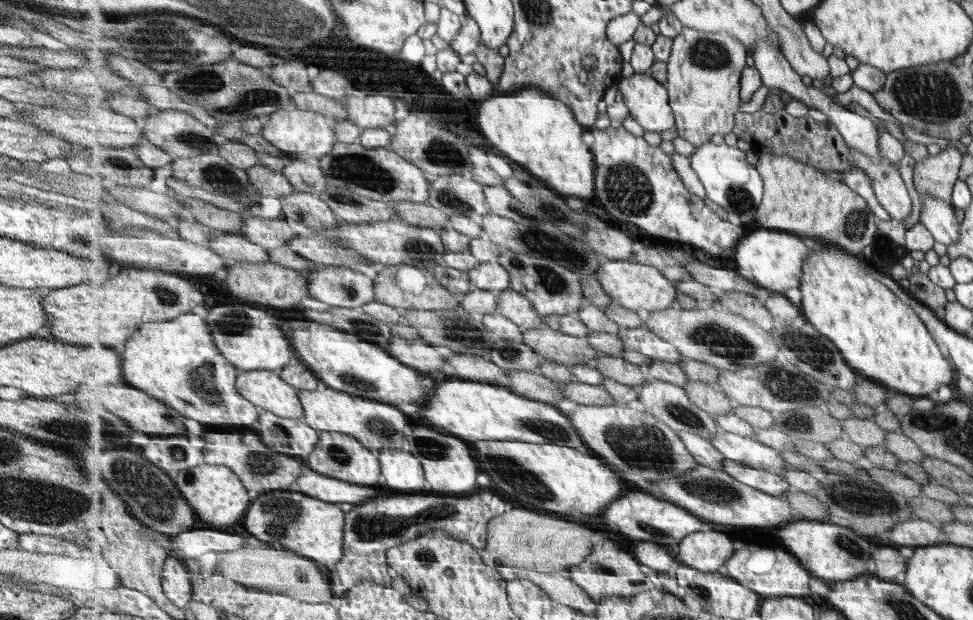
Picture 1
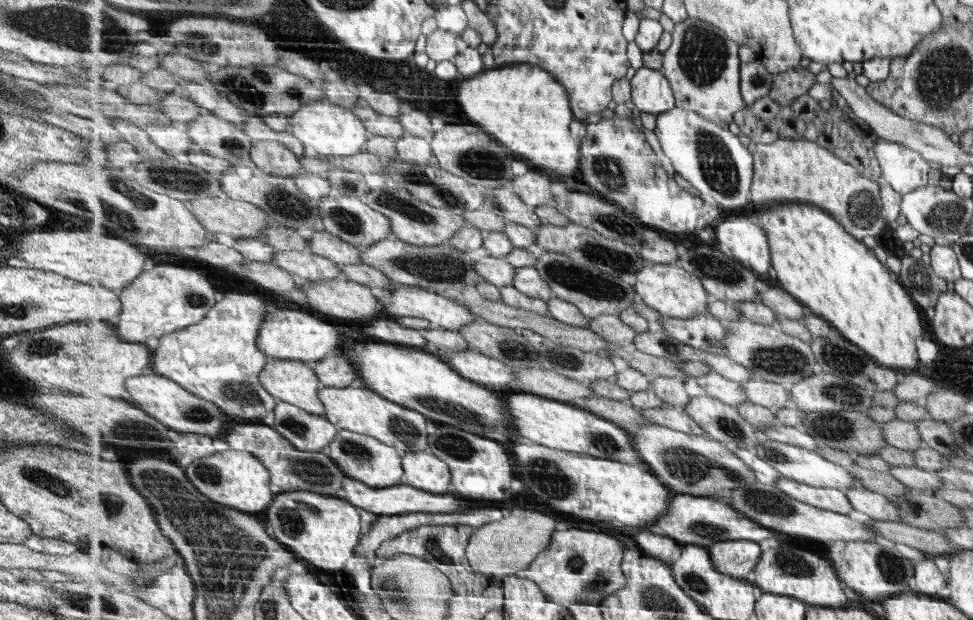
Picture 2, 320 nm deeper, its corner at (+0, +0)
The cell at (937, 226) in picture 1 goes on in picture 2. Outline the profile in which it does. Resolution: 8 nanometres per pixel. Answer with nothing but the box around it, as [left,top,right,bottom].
[874,139,931,194]

